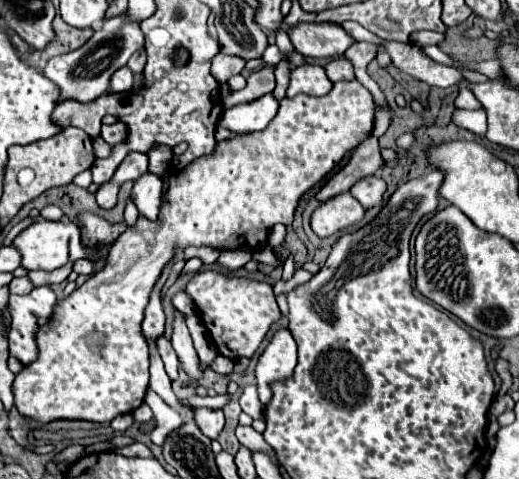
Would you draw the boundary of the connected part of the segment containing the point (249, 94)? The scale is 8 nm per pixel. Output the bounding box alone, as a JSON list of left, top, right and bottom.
[223,68,275,108]

